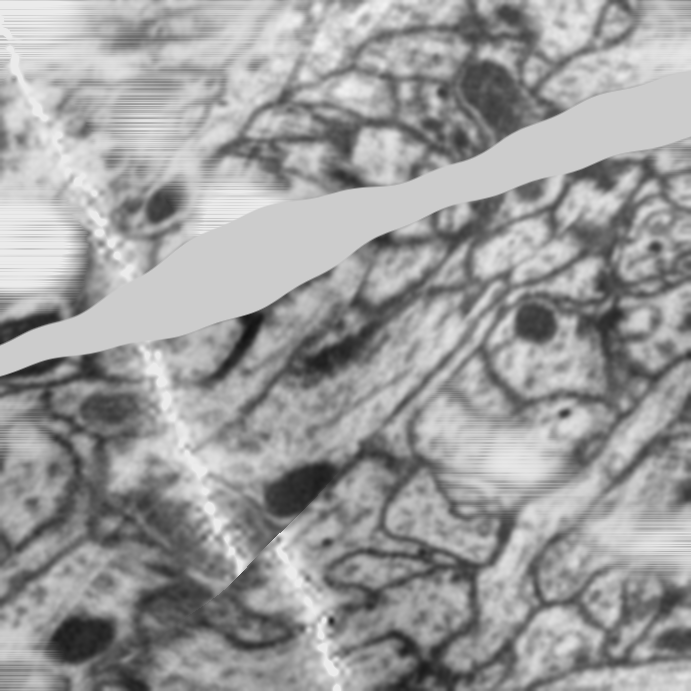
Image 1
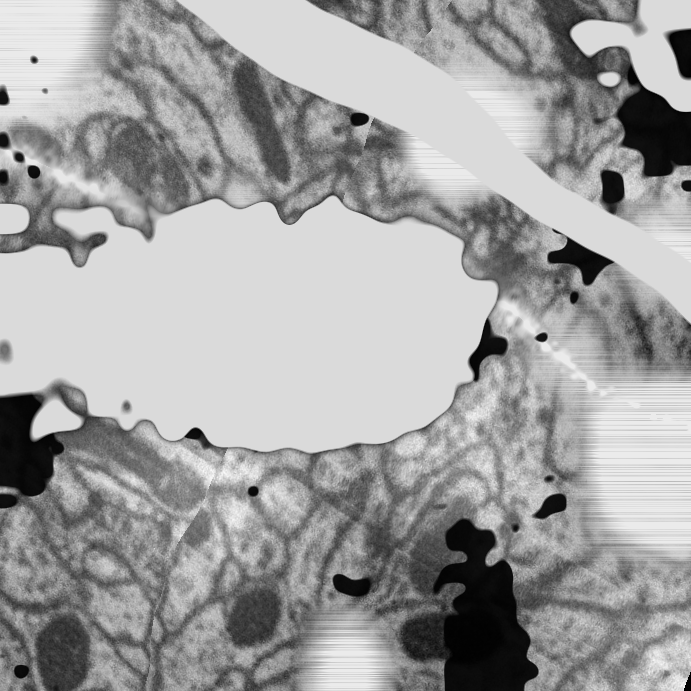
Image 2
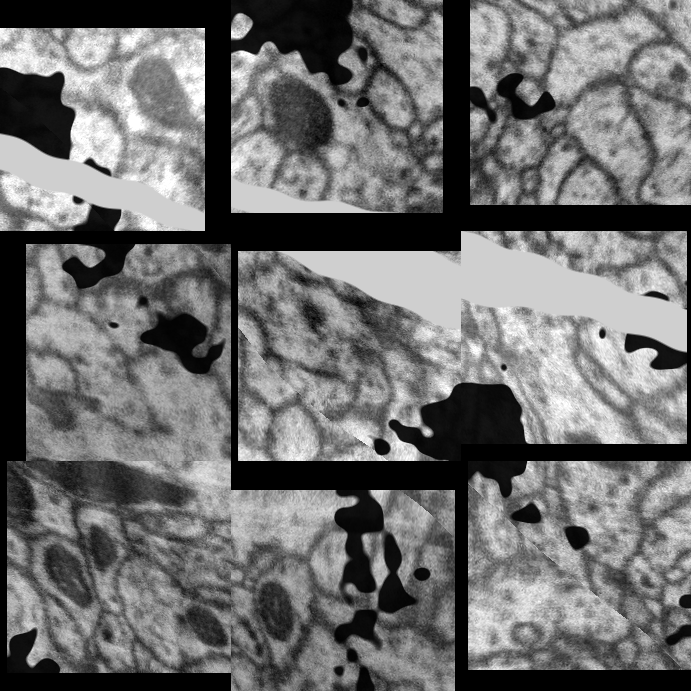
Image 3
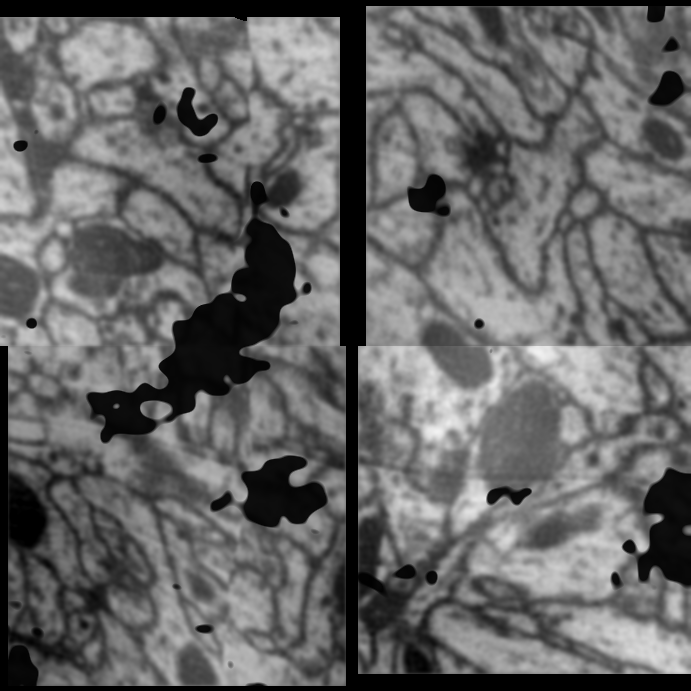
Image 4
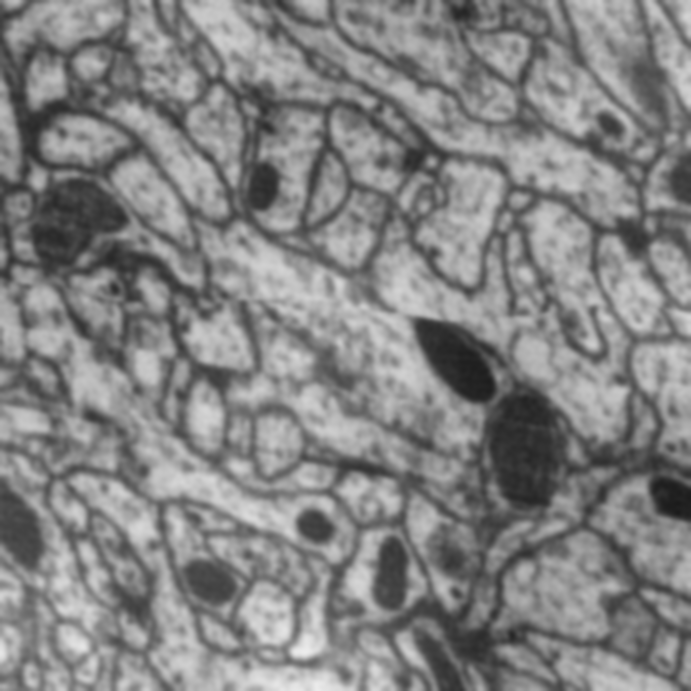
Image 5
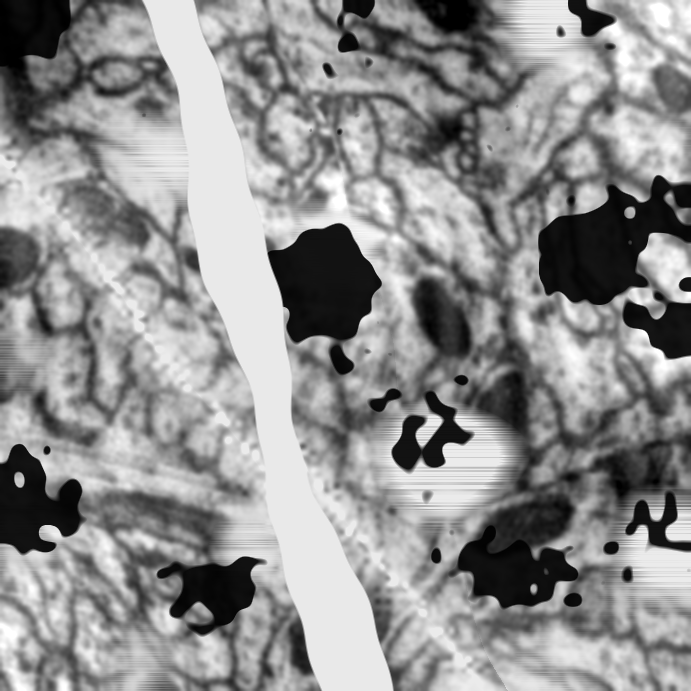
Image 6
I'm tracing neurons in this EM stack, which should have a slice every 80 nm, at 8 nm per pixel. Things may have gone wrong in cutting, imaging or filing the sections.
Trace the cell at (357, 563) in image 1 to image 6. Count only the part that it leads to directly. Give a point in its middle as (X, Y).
(577, 309)

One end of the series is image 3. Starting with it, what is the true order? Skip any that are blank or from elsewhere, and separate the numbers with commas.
3, 2, 6, 4, 5, 1

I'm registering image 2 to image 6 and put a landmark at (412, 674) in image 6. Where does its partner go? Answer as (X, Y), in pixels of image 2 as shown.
(288, 688)

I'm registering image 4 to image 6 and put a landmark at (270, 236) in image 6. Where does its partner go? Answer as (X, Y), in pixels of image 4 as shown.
(223, 262)

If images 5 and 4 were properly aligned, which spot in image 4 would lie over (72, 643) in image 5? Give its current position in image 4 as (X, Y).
(65, 605)

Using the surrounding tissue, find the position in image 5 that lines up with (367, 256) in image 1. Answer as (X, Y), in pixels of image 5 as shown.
(262, 379)

